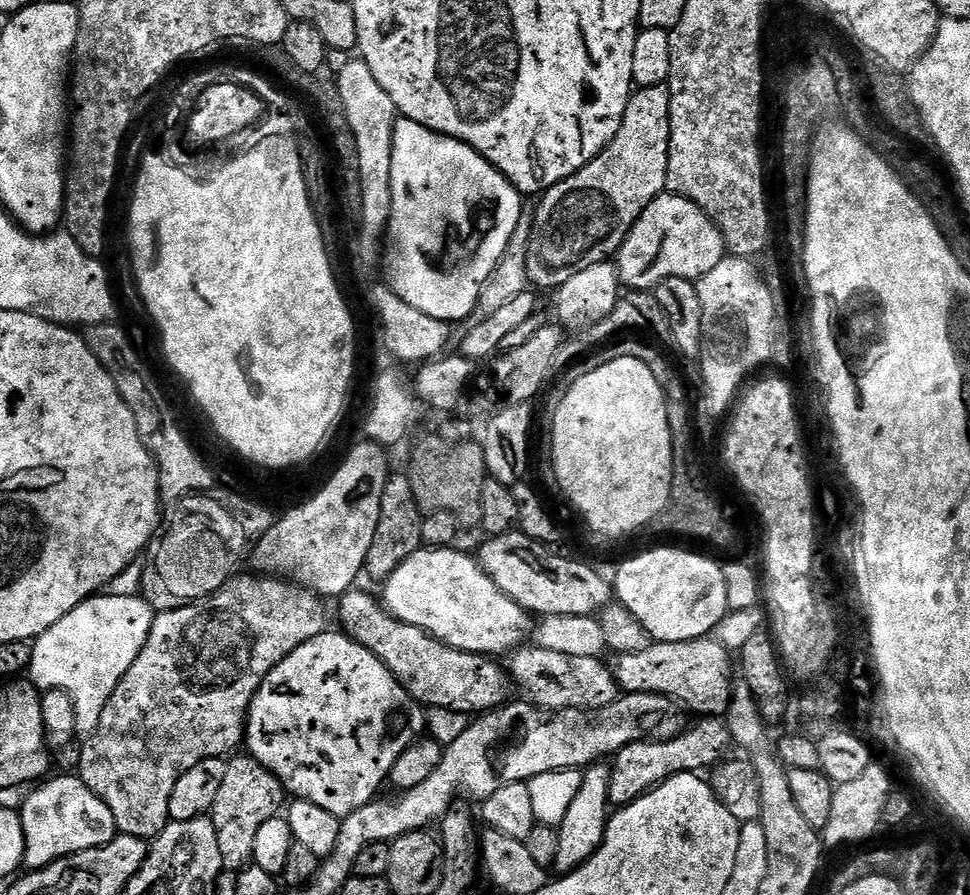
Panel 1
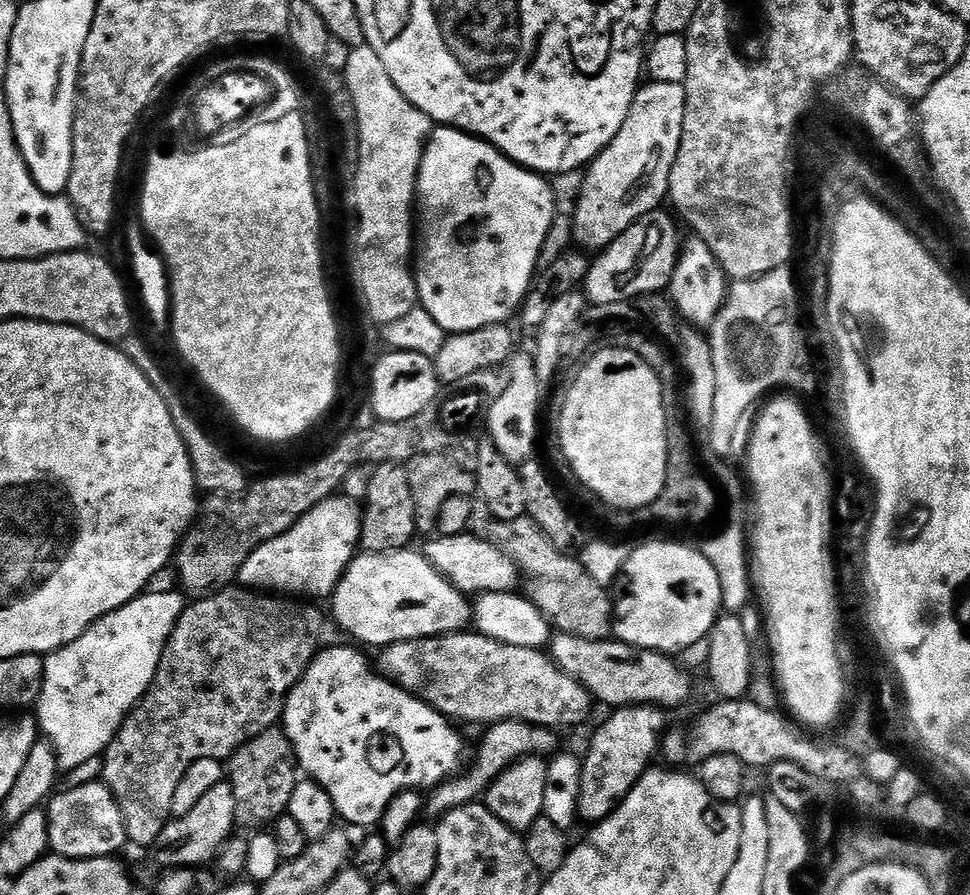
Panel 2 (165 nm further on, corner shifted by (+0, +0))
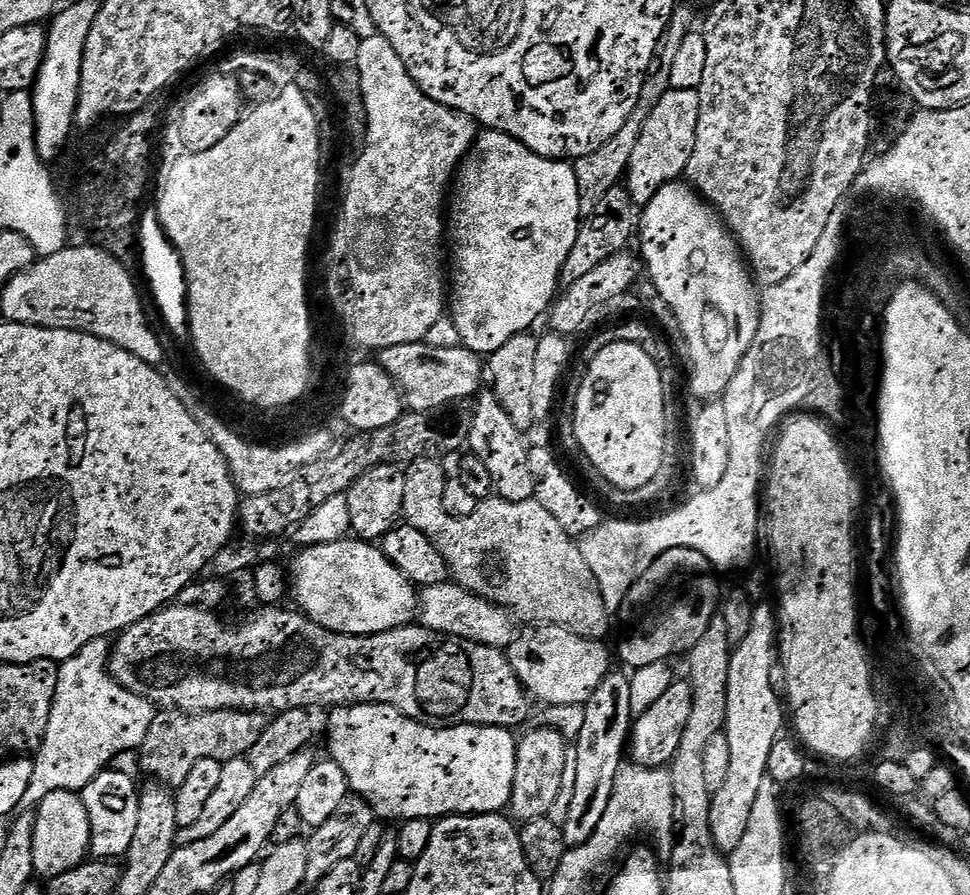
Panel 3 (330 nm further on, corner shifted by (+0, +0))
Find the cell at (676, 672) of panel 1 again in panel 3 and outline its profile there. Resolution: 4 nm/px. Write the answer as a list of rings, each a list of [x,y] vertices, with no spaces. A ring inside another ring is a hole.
[[[541,624],[529,627],[521,636],[519,633],[508,645],[507,667],[516,677],[519,687],[529,697],[537,696],[544,706],[585,705],[590,694],[594,694],[608,673],[613,671],[612,656],[606,645],[604,640],[587,640],[562,626]]]

